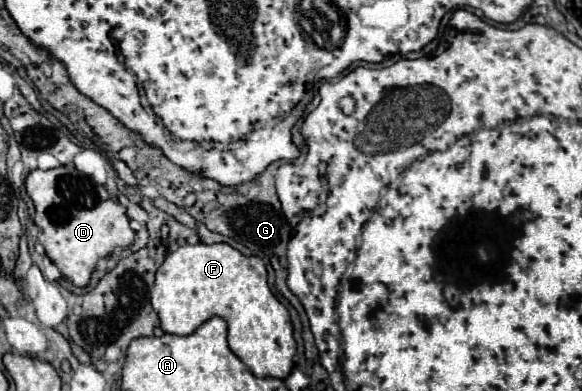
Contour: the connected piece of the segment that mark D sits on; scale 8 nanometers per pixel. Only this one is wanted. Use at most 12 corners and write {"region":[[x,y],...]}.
{"region":[[71,166],[29,172],[37,240],[83,288],[135,240],[125,206]]}

